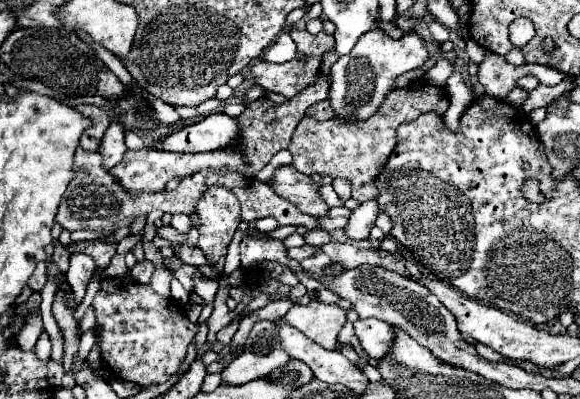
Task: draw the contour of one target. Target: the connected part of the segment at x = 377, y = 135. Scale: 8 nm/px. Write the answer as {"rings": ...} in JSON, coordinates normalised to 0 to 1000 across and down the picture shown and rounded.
{"rings":[[[736,203],[712,208],[695,223],[678,223],[667,248],[653,263],[653,278],[640,298],[598,303],[571,298],[571,303],[543,303],[536,293],[522,293],[512,323],[505,328],[498,378],[505,388],[505,419],[526,439],[536,434],[564,434],[571,444],[602,449],[609,464],[609,499],[629,509],[647,499],[650,469],[647,449],[681,373],[681,328],[691,308],[719,298],[726,283],[757,283],[764,288],[774,273],[774,238],[764,218],[747,218]]]}

